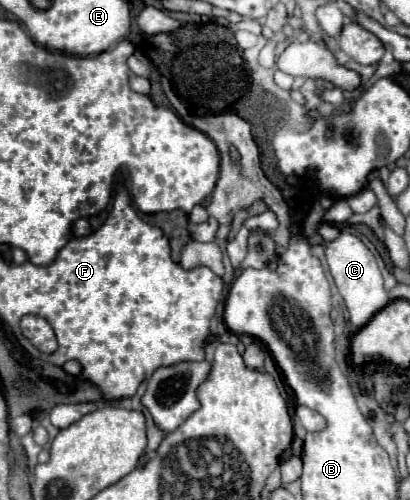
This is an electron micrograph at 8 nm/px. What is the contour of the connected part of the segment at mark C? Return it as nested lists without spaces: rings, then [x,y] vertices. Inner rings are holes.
[[[342,231],[334,241],[328,241],[326,245],[326,261],[330,267],[330,273],[334,277],[334,283],[348,307],[350,321],[354,327],[362,327],[370,321],[374,313],[378,313],[388,301],[388,293],[384,289],[384,281],[376,263],[376,257],[370,253],[370,249],[360,241],[360,237]]]

